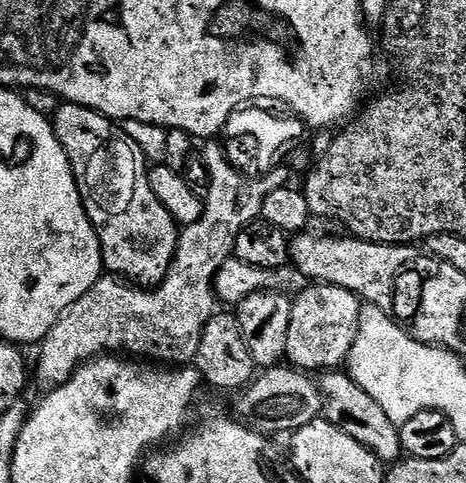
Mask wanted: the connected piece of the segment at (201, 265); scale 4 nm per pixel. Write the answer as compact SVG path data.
M207 142L203 148L203 160L211 167L211 185L205 191L203 213L197 222L186 225L179 234L179 249L166 278L154 286L136 286L120 277L104 274L88 292L81 294L61 318L49 330L49 334L38 345L39 380L48 389L59 388L78 368L104 354L119 354L124 348L131 358L142 358L147 362L158 362L163 366L187 366L194 361L197 346L201 346L201 336L217 311L215 295L215 275L226 260L232 259L235 237L246 231L260 219L263 203L273 190L288 187L291 172L287 168L272 167L258 178L248 178L228 160L227 153L215 142Z

